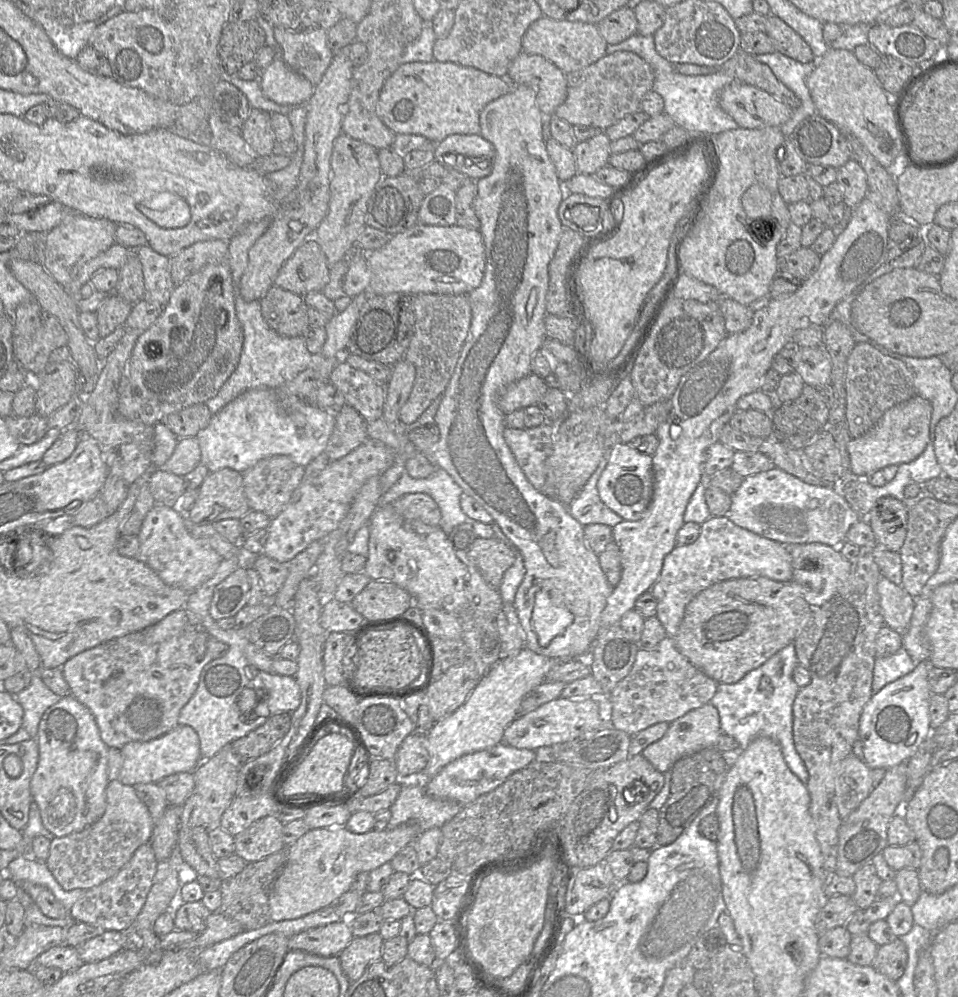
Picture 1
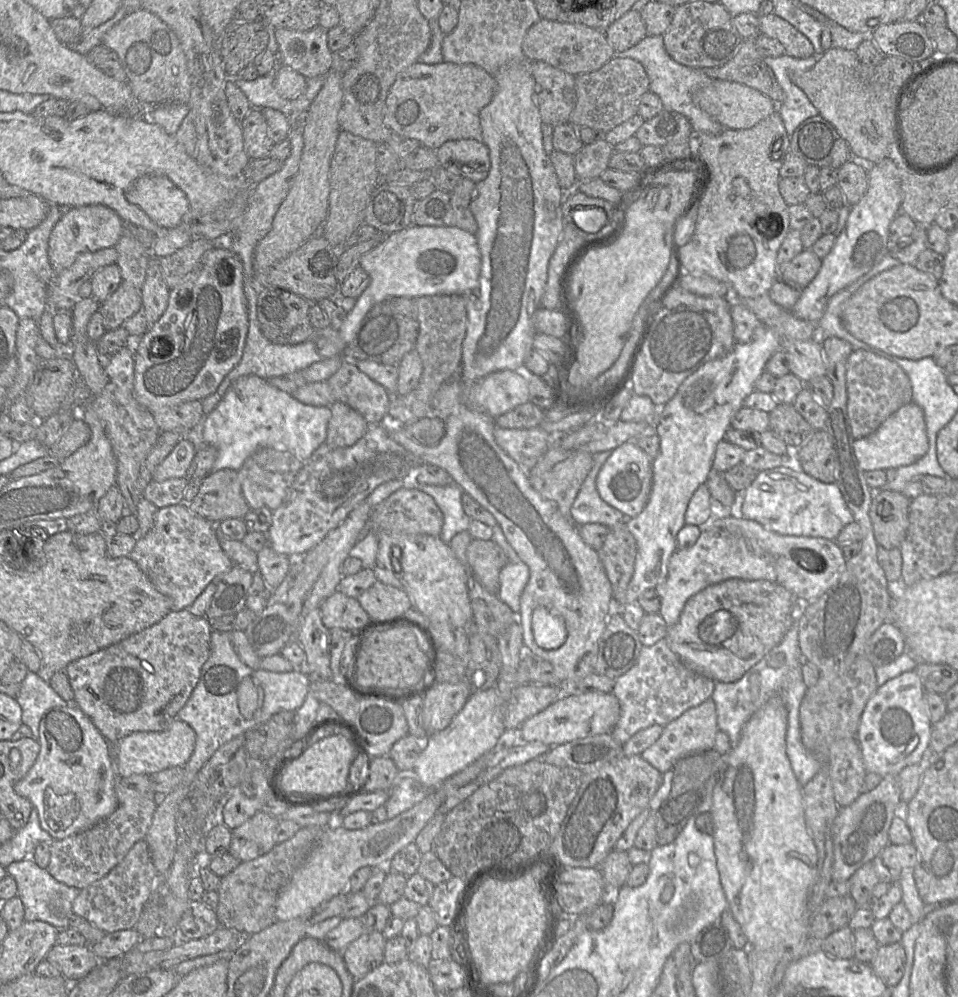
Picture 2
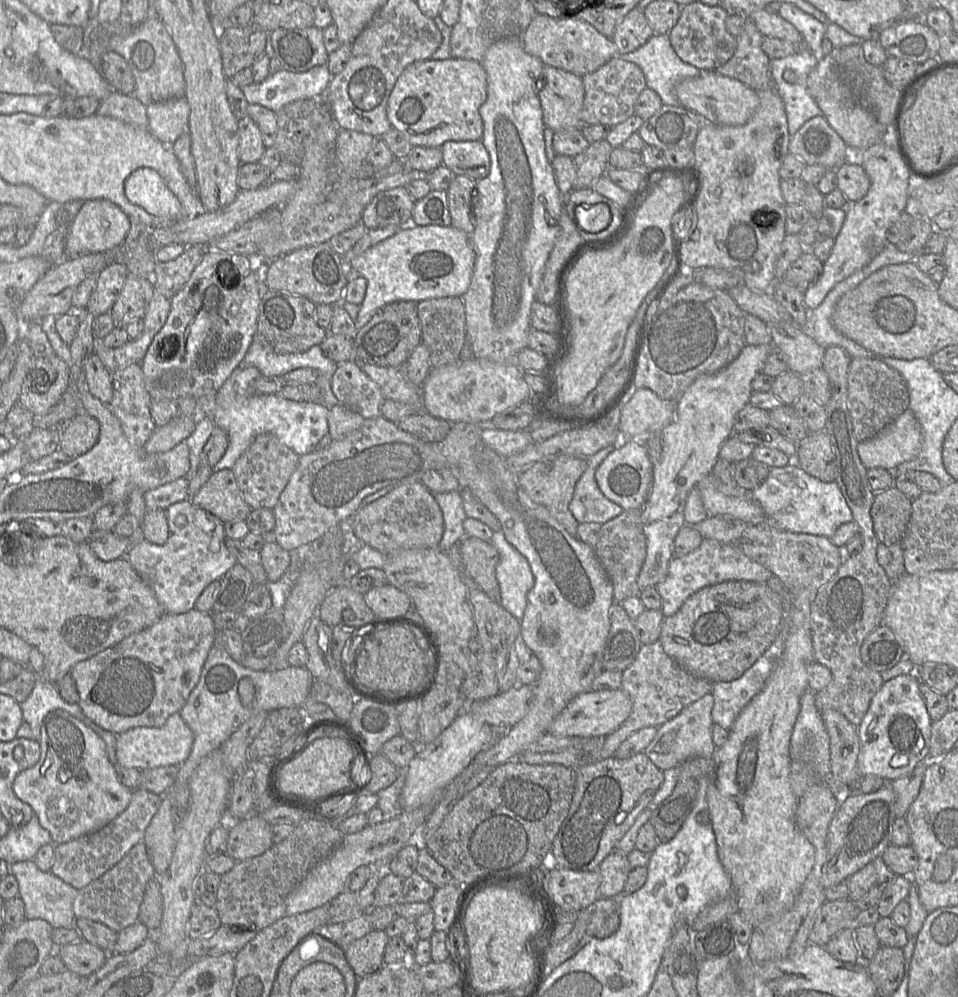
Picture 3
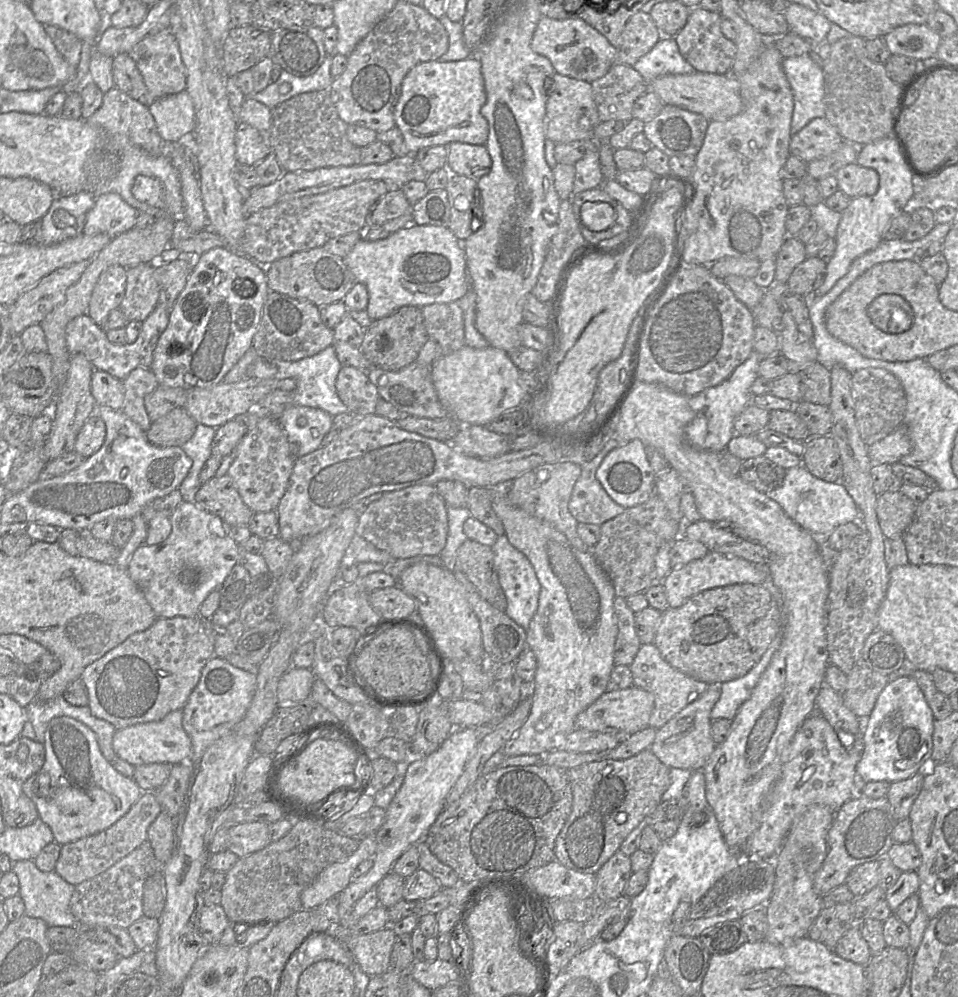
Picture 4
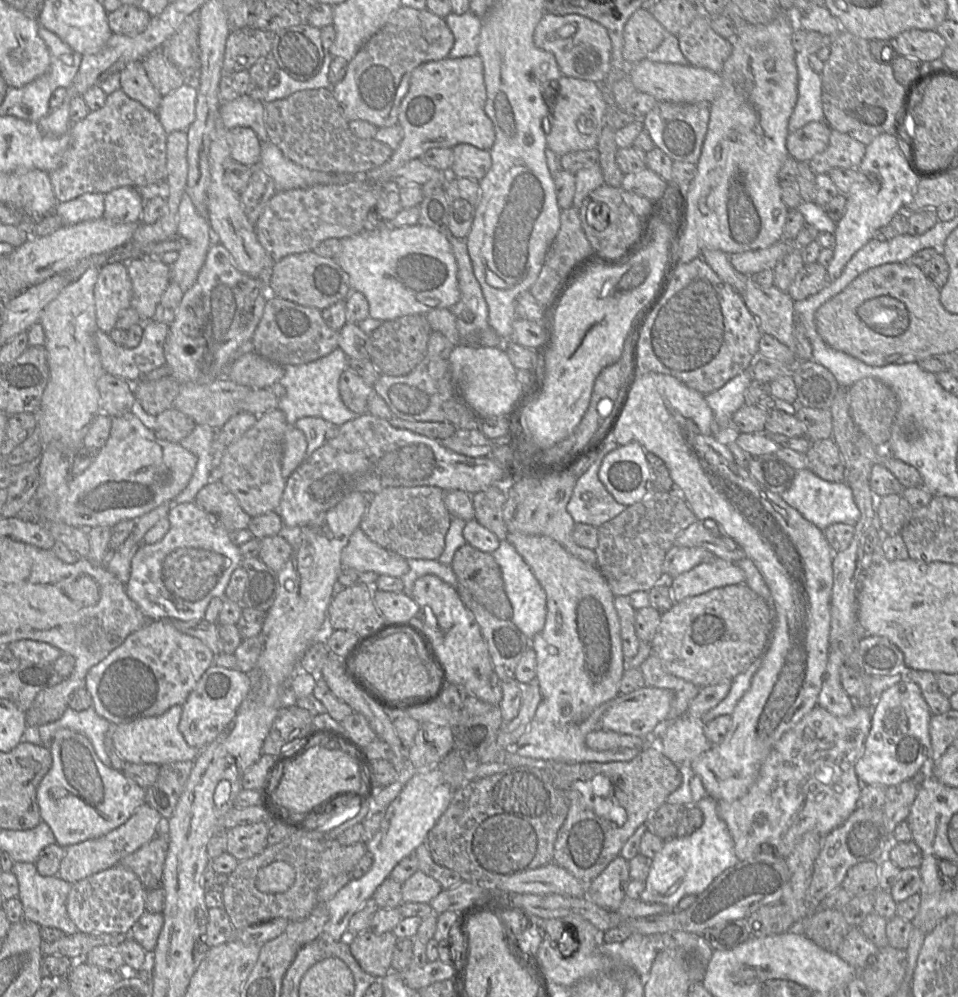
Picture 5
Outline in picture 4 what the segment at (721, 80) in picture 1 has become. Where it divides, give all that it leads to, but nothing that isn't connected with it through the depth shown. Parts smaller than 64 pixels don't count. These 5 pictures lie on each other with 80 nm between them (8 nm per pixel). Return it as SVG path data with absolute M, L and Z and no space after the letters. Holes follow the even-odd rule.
M662 35L655 46L639 58L633 67L650 83L666 74L691 74L694 67L681 55L673 36Z

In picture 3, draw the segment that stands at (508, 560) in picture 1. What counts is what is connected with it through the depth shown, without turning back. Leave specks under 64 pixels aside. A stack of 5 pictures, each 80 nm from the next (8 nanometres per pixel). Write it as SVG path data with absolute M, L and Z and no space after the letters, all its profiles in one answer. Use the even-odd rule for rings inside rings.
M465 536L460 546L464 570L495 602L501 603L496 569L499 553L491 541Z

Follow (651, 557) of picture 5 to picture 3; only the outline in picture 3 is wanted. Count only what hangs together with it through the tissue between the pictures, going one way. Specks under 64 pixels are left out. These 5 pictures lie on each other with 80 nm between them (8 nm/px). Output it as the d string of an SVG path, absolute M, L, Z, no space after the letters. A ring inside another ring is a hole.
M642 510L623 511L619 516L604 523L595 553L606 570L614 588L614 602L638 595L637 578L646 559L646 537L641 520Z

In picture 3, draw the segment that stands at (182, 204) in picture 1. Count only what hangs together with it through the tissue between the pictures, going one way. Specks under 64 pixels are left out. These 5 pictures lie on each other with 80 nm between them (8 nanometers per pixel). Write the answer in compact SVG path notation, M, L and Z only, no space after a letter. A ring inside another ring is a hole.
M139 168L130 174L125 181L125 195L131 203L160 220L174 223L182 218L178 198L153 169Z

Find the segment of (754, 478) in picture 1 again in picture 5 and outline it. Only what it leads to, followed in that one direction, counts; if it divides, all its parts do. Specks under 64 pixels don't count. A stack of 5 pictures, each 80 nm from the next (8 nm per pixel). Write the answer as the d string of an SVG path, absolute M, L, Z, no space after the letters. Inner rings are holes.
M807 468L796 471L792 486L779 496L822 531L836 523L854 526L860 518L860 511L855 503L852 489L845 481L823 480Z

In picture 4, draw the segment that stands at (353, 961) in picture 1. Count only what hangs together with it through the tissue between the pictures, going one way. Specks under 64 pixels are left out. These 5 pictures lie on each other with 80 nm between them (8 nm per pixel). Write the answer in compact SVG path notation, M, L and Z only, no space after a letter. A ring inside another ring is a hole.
M390 927L347 938L345 947L349 950L361 970L369 976L384 974L390 969L390 956L396 934Z

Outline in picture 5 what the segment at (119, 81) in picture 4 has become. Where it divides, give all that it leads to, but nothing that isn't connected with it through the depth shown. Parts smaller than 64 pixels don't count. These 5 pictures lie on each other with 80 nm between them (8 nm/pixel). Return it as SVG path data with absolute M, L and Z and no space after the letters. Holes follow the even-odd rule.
M134 61L120 72L120 85L123 92L131 99L138 101L151 112L156 113L162 95L155 89L140 61Z

